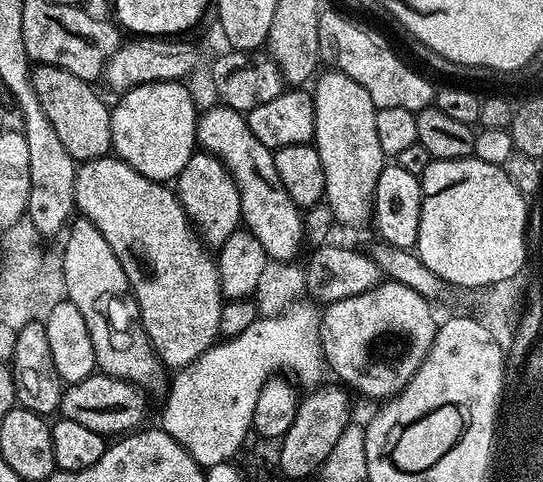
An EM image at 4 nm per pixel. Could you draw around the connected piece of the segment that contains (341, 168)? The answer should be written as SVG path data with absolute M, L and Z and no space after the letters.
M335 70L324 71L319 73L315 81L314 91L314 146L322 158L326 178L324 200L340 224L364 224L367 220L369 223L374 216L378 174L382 174L386 163L382 146L378 146L378 130L374 126L377 108L374 102L370 102L370 94L366 94L366 90L362 90L354 78Z

